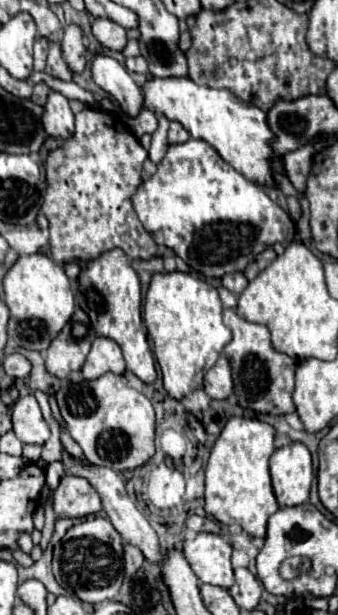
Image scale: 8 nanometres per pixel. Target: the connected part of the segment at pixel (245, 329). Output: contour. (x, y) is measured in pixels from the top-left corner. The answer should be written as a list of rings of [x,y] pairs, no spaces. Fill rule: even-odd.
[[[237,309],[223,311],[223,323],[233,331],[231,343],[225,345],[223,355],[229,359],[233,369],[235,381],[235,395],[237,403],[243,409],[253,409],[259,413],[273,413],[273,415],[287,415],[295,411],[291,393],[295,383],[295,367],[297,361],[289,355],[277,353],[269,341],[269,329],[259,323],[251,323],[237,315]]]

